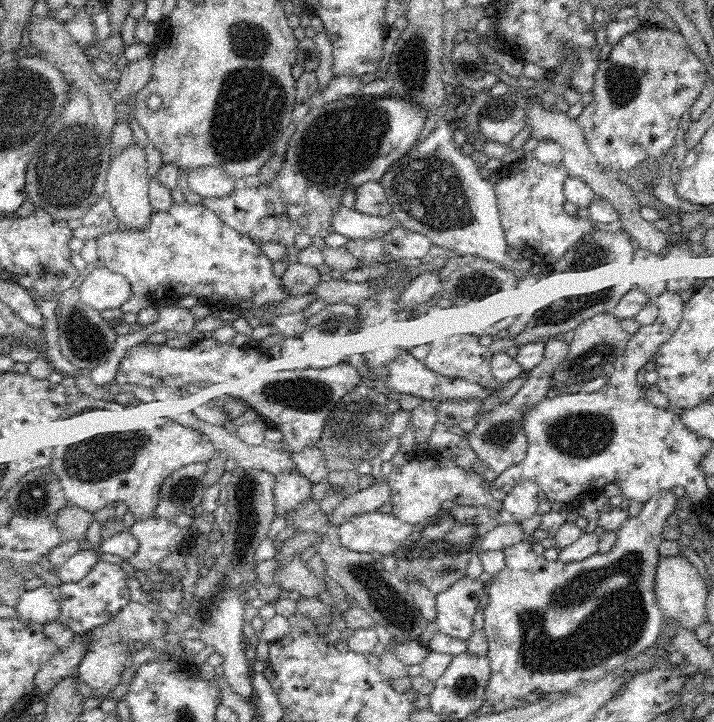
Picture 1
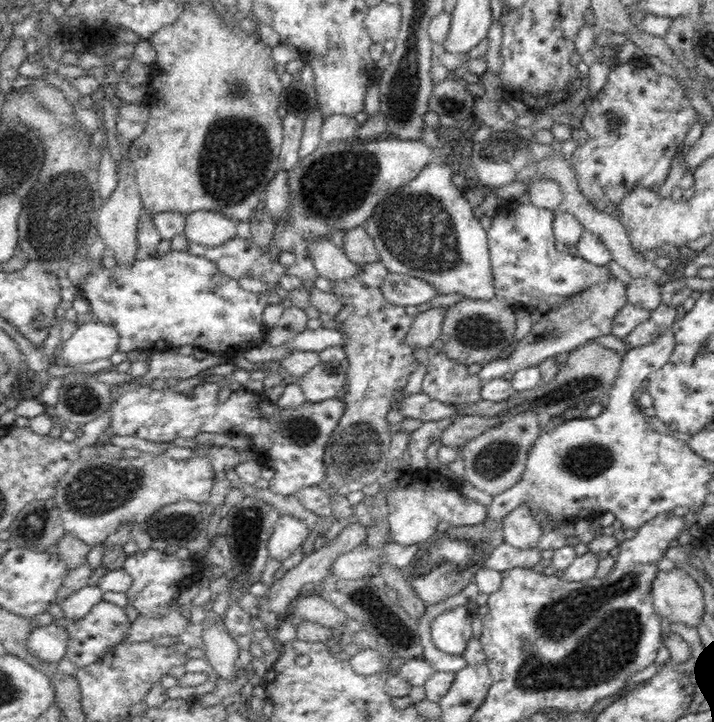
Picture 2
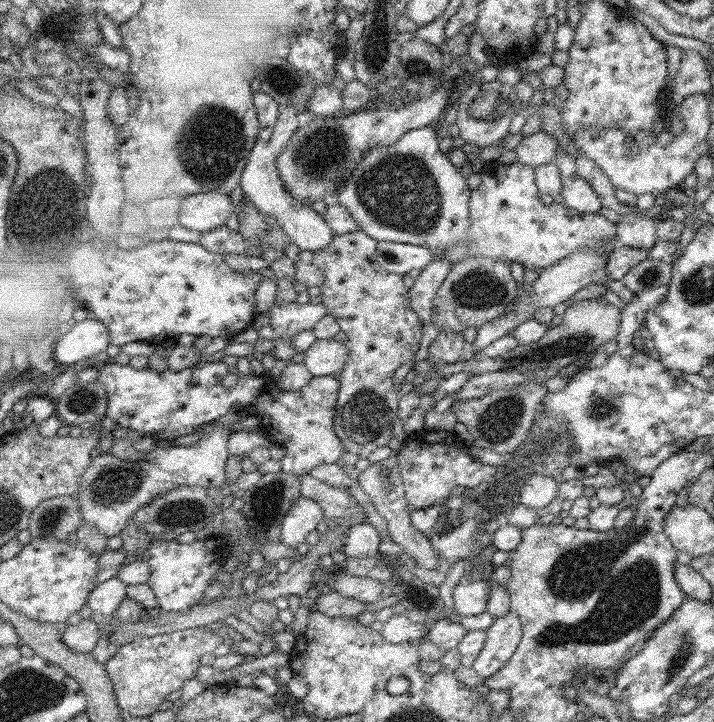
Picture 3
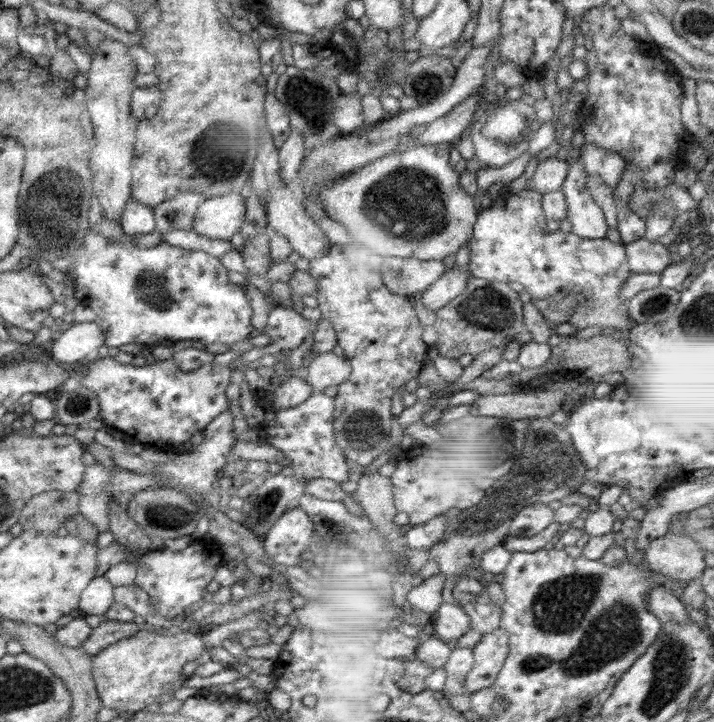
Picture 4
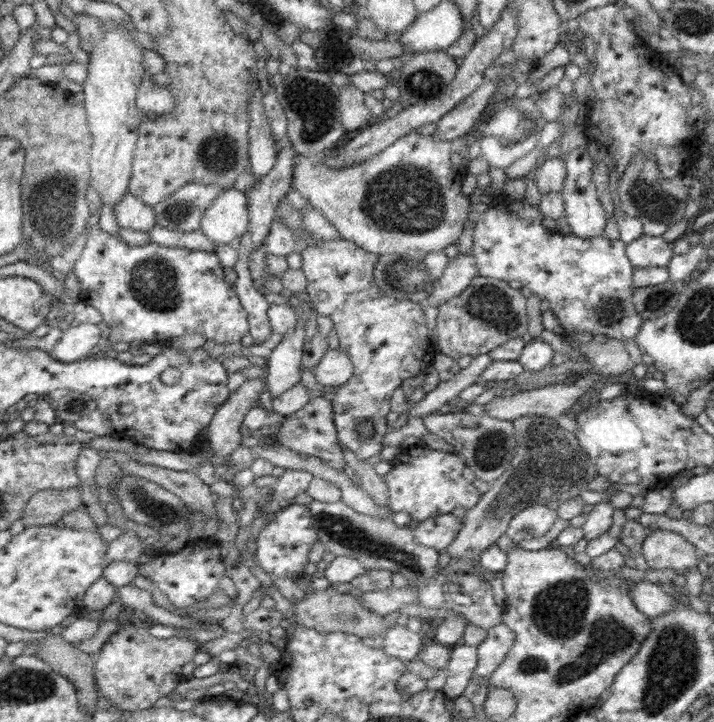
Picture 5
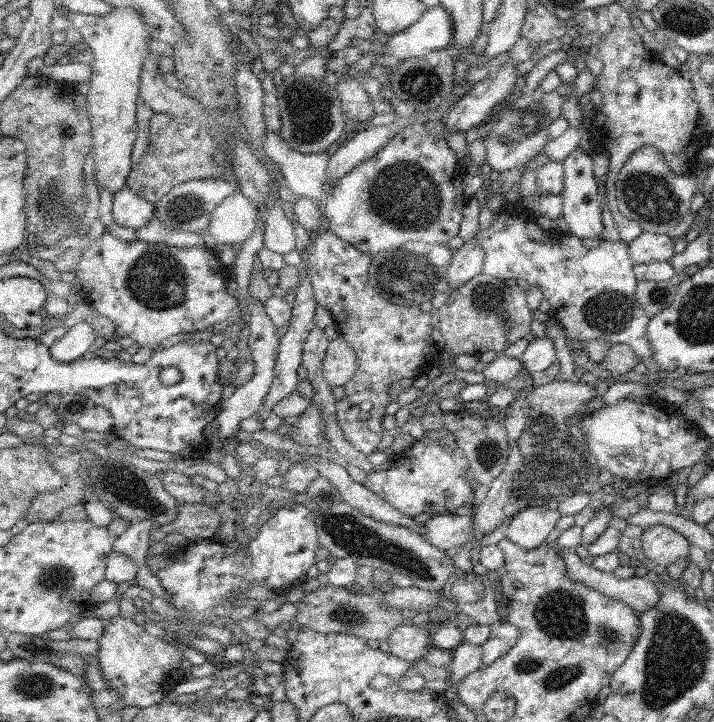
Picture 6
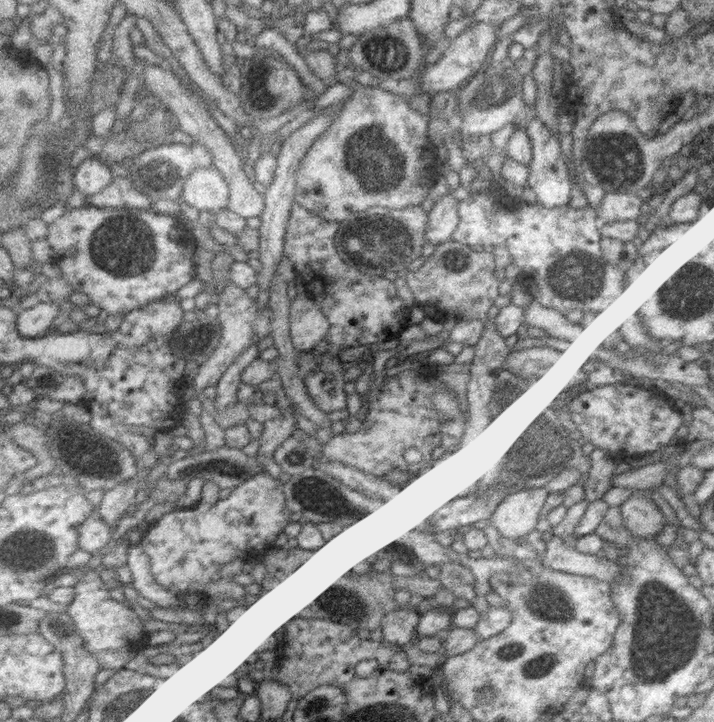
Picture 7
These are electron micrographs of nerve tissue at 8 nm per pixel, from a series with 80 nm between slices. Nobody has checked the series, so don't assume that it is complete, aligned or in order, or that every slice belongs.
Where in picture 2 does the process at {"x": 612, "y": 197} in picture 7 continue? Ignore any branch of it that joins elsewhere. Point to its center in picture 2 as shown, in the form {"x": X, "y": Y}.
{"x": 643, "y": 293}

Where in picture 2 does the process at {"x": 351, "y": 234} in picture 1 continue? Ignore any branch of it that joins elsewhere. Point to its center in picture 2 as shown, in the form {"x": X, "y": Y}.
{"x": 332, "y": 263}

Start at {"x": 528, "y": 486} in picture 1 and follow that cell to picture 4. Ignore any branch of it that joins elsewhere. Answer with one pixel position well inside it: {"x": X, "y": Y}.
{"x": 531, "y": 520}

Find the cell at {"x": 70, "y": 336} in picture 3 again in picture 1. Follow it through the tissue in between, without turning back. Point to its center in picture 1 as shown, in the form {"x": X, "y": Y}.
{"x": 103, "y": 289}

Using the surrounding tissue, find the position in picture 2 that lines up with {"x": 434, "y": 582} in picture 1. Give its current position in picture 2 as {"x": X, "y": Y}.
{"x": 432, "y": 603}

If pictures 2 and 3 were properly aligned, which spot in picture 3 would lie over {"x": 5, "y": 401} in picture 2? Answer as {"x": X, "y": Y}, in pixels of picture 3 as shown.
{"x": 9, "y": 405}

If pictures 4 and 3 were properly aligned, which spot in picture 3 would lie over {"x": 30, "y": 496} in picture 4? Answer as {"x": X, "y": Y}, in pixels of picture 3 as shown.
{"x": 37, "y": 499}

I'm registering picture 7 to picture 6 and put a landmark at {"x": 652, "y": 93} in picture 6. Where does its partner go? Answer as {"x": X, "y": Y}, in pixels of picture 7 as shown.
{"x": 617, "y": 58}

